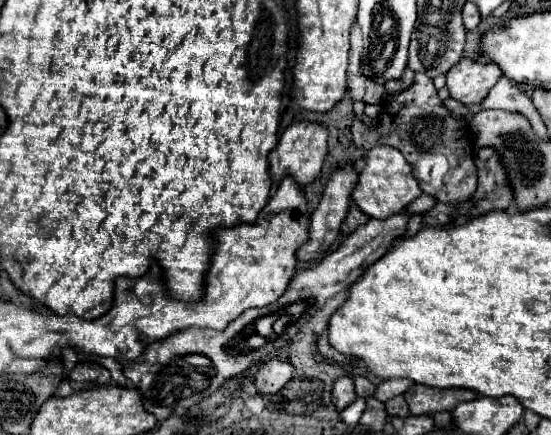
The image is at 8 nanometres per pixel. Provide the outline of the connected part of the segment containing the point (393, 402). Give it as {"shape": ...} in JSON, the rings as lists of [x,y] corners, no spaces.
{"shape":[[[403,394],[387,400],[385,406],[387,406],[387,412],[389,412],[391,416],[393,416],[393,414],[397,414],[397,416],[407,416],[407,414],[409,414],[409,408],[407,408],[407,404],[405,404],[405,396],[403,396]]]}

